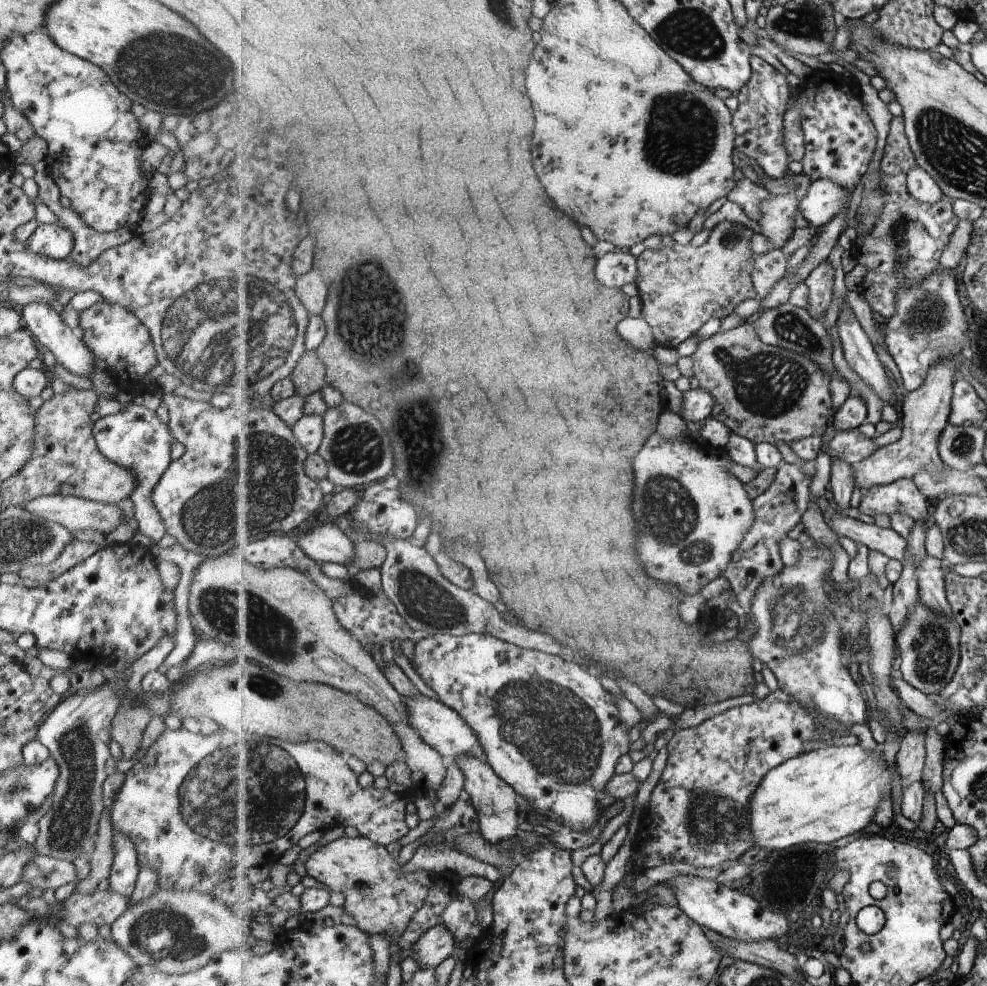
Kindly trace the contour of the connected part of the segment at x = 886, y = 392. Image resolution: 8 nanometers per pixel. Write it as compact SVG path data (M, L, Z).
M845 292L841 313L837 320L844 358L851 369L871 386L883 401L893 404L895 402L893 384L889 382L887 370L885 370L883 362L879 360L867 332L863 330L853 308L849 306L847 293Z

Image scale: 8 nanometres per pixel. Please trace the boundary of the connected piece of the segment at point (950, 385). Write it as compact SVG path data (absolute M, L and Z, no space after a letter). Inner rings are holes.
M959 354L953 359L942 359L933 363L927 380L921 388L908 392L902 402L903 433L894 443L881 447L876 453L861 462L854 463L856 470L856 486L864 491L874 486L888 485L899 479L913 479L923 470L938 473L946 469L946 462L940 455L938 442L944 428L949 424L952 411L954 380L956 370L963 362Z

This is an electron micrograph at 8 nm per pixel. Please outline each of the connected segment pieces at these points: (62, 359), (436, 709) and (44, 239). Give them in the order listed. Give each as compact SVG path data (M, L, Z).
M31 303L19 308L21 322L23 328L33 336L35 344L39 349L47 349L54 356L57 364L61 365L67 372L77 376L89 377L96 369L98 360L93 356L93 353L87 348L87 345L79 338L71 333L71 329L67 328L59 314L52 308L45 306L45 303Z
M417 695L413 698L407 697L404 698L404 701L408 714L408 723L415 727L421 738L429 746L435 747L441 756L453 756L454 758L466 754L484 756L477 733L456 710L453 710L442 701L424 695Z
M59 222L37 225L24 241L25 246L36 255L53 260L63 260L71 252L74 238Z

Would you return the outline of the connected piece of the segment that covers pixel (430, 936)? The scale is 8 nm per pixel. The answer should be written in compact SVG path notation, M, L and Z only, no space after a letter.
M437 924L427 929L412 946L412 956L421 969L435 969L453 954L453 934Z

